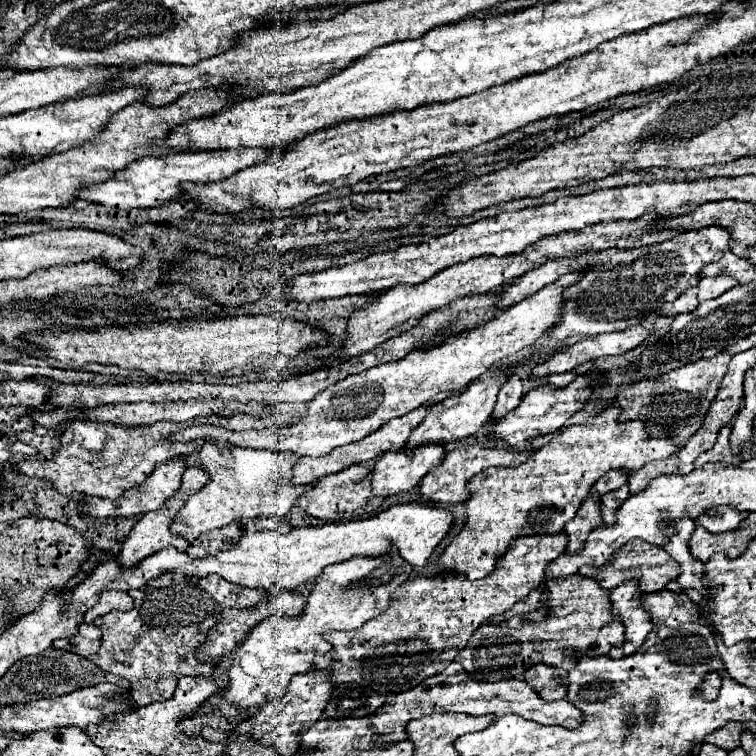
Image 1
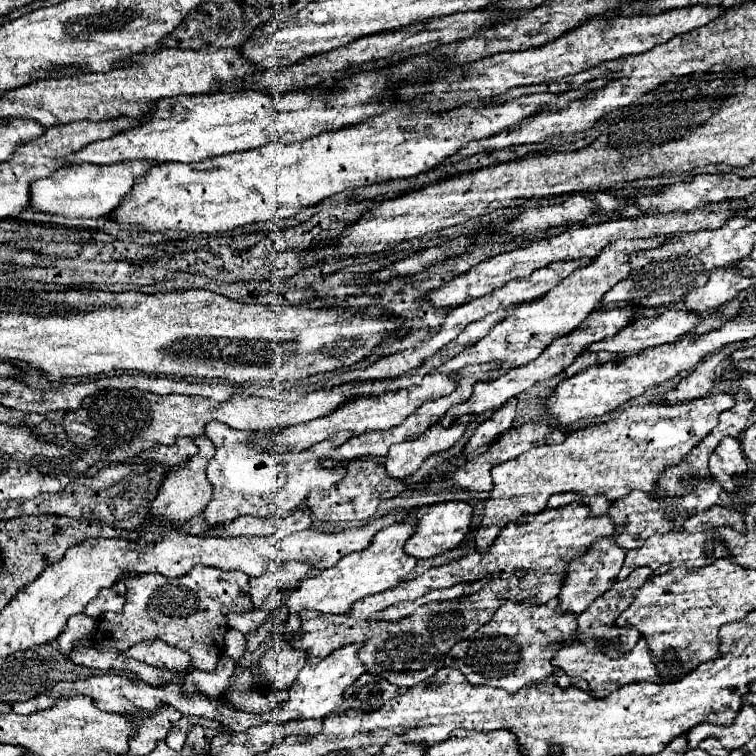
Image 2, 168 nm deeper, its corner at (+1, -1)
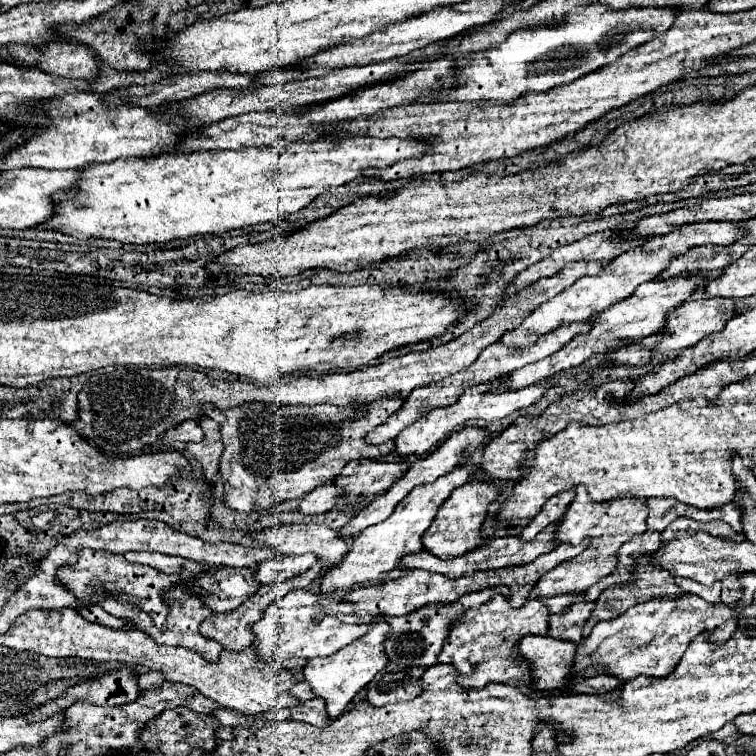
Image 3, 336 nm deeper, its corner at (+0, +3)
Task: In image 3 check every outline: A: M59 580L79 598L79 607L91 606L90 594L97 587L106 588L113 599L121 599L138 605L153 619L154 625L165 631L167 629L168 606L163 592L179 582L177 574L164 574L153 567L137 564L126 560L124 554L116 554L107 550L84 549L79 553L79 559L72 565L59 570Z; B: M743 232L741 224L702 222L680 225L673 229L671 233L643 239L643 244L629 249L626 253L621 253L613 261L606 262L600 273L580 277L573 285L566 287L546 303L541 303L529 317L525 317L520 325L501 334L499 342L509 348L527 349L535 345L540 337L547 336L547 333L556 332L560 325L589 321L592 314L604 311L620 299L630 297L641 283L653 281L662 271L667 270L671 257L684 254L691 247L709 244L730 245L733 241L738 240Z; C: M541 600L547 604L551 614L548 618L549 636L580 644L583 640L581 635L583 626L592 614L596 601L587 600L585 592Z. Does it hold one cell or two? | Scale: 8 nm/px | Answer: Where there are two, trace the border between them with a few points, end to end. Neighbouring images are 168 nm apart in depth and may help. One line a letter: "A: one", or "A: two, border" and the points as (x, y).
A: one
B: one
C: two, border (574, 595), (573, 601), (569, 605), (551, 614)

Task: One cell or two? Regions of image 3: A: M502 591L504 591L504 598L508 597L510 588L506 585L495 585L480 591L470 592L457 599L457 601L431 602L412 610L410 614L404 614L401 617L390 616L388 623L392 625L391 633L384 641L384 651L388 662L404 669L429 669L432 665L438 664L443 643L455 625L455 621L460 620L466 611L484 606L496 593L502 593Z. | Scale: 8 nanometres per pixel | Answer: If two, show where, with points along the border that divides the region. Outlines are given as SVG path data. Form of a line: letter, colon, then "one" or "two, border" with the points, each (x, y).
A: one

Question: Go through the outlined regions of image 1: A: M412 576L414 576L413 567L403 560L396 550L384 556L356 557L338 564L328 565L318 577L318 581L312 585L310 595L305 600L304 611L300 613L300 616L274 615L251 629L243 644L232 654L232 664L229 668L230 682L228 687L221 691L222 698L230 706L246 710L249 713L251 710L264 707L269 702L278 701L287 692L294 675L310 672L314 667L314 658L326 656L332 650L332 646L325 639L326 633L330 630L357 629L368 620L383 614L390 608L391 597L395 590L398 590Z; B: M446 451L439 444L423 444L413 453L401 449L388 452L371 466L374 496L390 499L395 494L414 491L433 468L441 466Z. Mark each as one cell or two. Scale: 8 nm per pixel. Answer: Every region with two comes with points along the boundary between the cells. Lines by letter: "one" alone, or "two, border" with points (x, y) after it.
A: one
B: one

